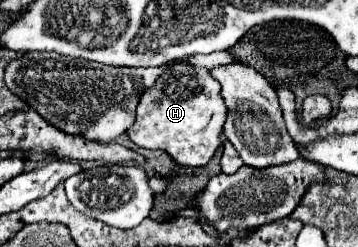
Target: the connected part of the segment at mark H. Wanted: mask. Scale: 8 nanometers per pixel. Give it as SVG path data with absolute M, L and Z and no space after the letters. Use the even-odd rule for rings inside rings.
M177 63L173 71L161 73L161 77L145 89L137 105L137 119L127 129L127 137L143 149L161 149L177 165L205 167L213 153L221 147L223 123L227 119L227 107L221 97L221 85L211 77L209 69L193 69L185 63Z

